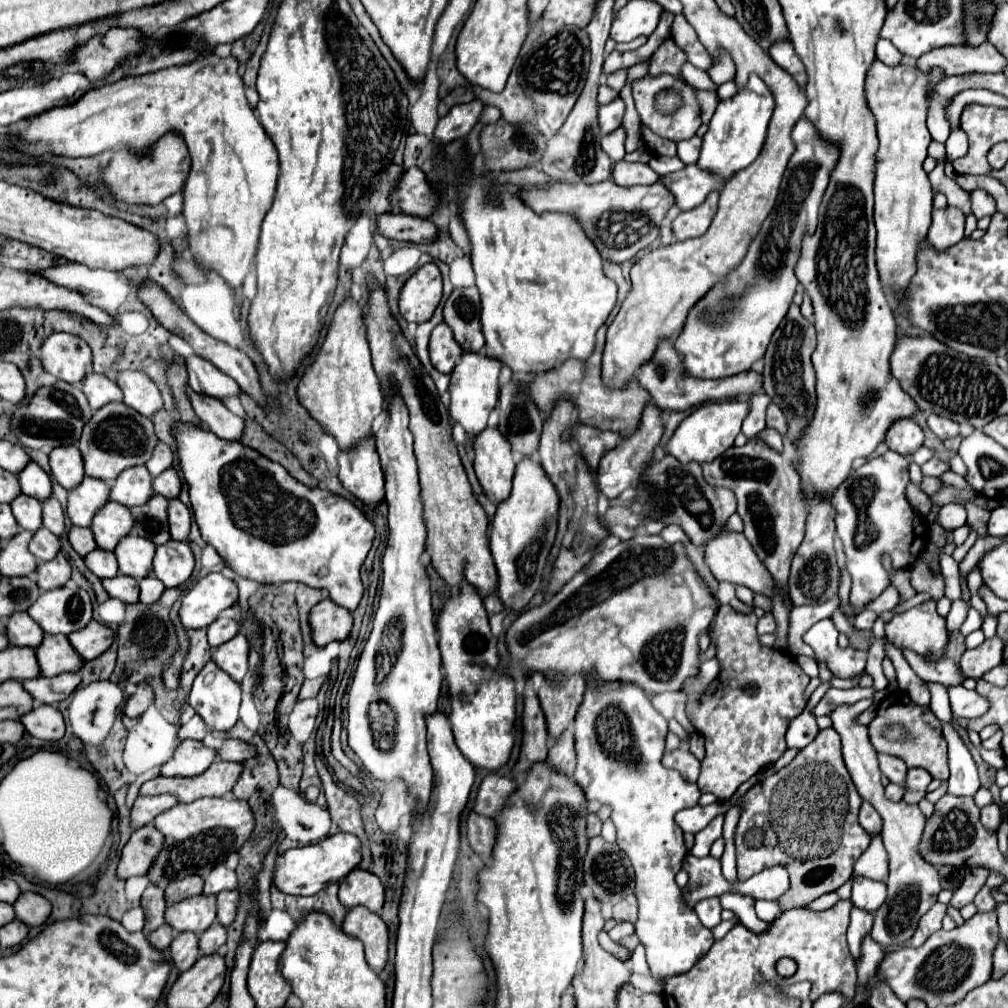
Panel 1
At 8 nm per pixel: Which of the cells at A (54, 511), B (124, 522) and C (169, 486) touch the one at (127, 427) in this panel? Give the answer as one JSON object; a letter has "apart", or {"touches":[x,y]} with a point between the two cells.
{"A":"apart","B":"apart","C":"apart"}

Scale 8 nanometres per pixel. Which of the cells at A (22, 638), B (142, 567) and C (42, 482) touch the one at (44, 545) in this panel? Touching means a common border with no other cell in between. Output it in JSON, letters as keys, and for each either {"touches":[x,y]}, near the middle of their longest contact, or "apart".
{"A":"apart","B":"apart","C":"apart"}

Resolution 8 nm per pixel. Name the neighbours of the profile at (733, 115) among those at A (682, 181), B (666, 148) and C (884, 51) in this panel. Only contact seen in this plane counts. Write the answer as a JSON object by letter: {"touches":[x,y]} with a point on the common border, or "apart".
{"A":{"touches":[709,171]},"B":"apart","C":"apart"}

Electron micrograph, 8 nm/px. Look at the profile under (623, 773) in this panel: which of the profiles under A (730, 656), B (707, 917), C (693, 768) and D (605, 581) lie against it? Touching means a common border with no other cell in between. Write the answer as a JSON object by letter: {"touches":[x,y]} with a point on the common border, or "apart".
{"A":{"touches":[698,787]},"B":{"touches":[700,920]},"C":{"touches":[674,770]},"D":{"touches":[615,679]}}

